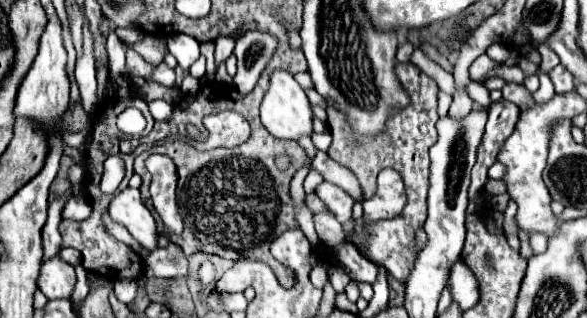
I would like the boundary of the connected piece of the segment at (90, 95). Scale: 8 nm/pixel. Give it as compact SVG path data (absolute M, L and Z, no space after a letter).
M84 25L84 55L76 61L76 83L80 87L82 95L82 105L86 113L92 113L98 105L96 99L96 69L94 69L94 57L92 57L92 39L90 39L90 29Z

